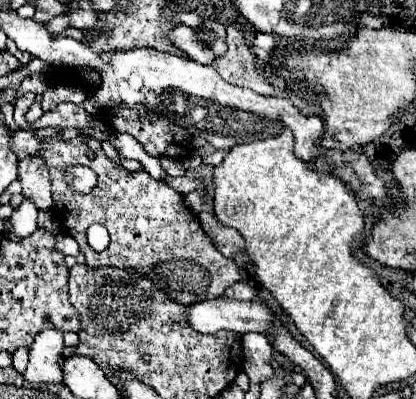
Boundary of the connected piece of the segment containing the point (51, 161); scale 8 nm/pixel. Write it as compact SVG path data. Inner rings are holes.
M77 136L71 142L63 142L59 138L51 138L51 142L47 142L35 156L43 158L51 176L51 196L53 196L53 216L55 220L59 220L61 216L61 226L65 228L65 232L69 236L73 236L79 242L81 252L85 254L85 262L89 266L113 266L113 268L133 268L139 274L147 276L159 290L163 290L173 302L179 304L195 304L195 300L211 300L211 298L219 298L221 292L225 288L229 288L231 284L241 280L241 272L235 264L233 258L225 258L207 238L207 234L201 230L199 218L197 214L193 214L189 210L189 206L185 204L183 196L173 190L169 184L165 184L163 180L155 180L151 178L145 170L137 170L137 172L129 172L127 168L123 168L121 164L113 162L107 158L107 154L101 148L101 142L95 138L89 138L85 150L85 142L81 140L81 136ZM87 150L93 150L93 158L87 156ZM71 164L83 164L89 166L97 172L99 182L97 188L91 194L77 194L73 190L69 190L61 180L57 180L57 168L67 168ZM91 224L103 224L109 232L109 246L103 252L95 252L93 248L89 248L87 242L87 228Z

